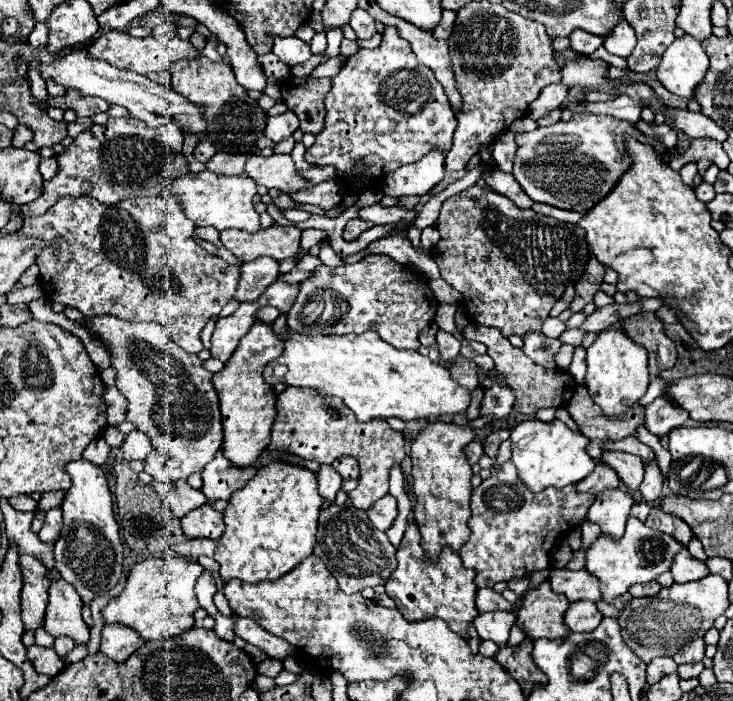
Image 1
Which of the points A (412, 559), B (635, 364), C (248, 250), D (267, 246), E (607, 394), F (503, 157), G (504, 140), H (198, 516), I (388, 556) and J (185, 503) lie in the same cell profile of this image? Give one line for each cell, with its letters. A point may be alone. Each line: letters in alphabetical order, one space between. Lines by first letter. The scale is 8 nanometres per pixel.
A
B E
C D
F G
H
I
J

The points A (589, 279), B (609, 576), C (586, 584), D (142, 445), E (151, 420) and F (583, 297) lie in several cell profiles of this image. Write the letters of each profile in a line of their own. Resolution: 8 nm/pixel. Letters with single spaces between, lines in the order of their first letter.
A F
B
C
D
E

